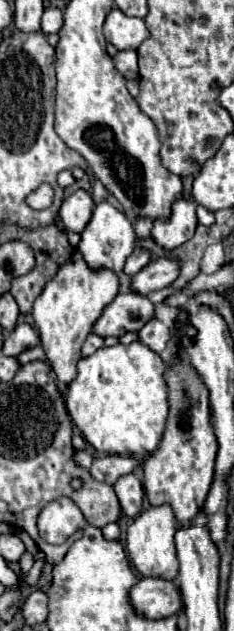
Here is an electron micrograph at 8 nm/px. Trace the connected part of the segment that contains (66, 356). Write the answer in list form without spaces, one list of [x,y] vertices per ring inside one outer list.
[[[79,249],[59,267],[55,277],[43,287],[41,295],[33,303],[35,327],[41,335],[41,347],[59,381],[69,383],[77,375],[77,361],[81,359],[81,345],[93,327],[93,321],[101,317],[103,309],[119,293],[119,275],[111,269],[91,269]]]

